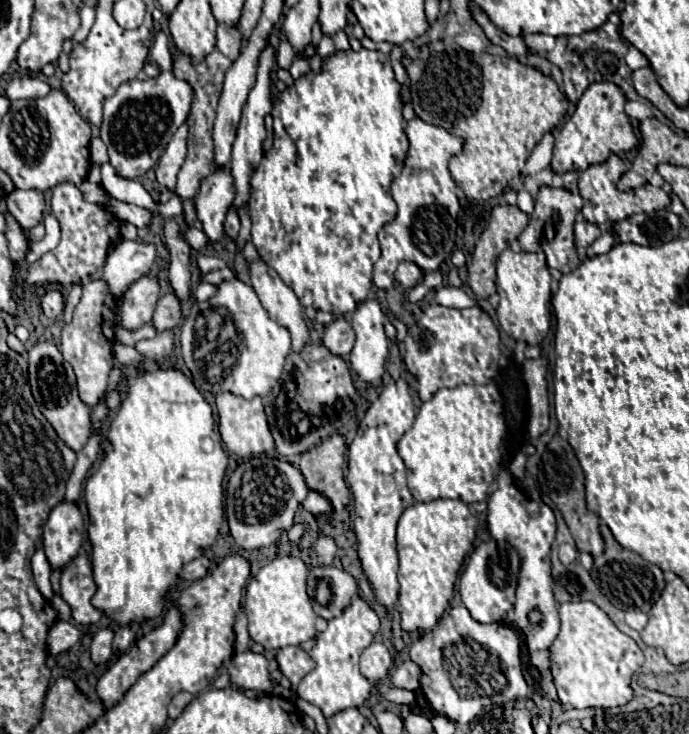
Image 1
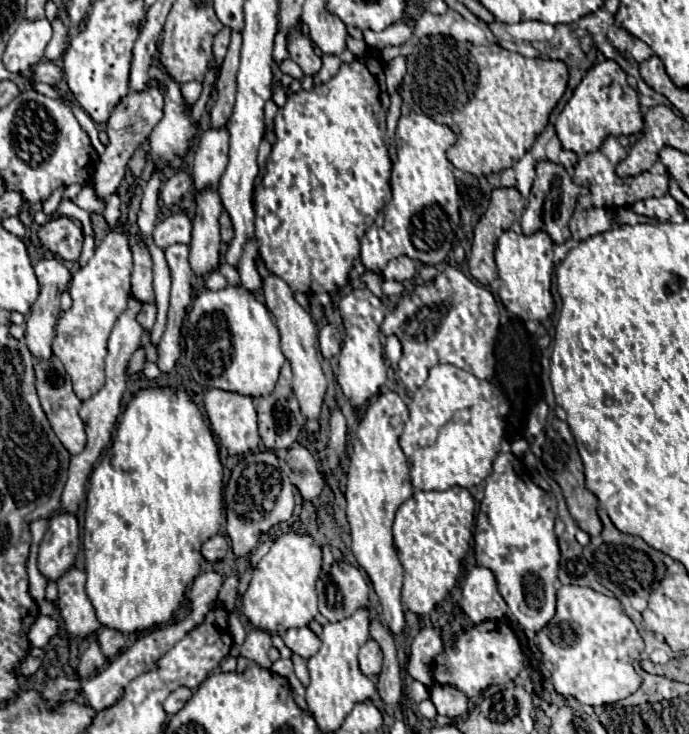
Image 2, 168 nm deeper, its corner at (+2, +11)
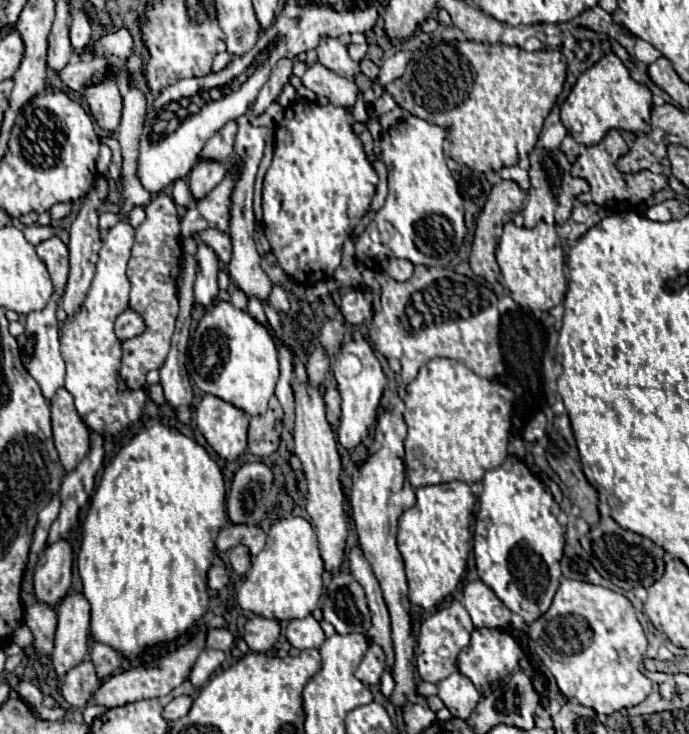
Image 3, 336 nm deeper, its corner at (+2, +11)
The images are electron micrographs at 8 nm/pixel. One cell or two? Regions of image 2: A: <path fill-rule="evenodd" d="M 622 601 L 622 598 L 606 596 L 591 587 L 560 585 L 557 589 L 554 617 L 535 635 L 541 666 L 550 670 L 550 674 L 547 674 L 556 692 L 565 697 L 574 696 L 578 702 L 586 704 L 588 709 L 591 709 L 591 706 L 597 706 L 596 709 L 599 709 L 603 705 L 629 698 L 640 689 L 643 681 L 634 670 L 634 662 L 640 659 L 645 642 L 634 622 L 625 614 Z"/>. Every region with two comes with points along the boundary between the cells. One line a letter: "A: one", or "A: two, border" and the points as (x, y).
A: one

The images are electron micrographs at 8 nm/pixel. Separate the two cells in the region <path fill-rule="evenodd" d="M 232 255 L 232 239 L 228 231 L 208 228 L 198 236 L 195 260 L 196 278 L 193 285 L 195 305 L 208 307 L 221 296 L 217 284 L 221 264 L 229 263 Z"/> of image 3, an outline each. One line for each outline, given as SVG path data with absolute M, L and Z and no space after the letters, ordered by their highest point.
M208 228L201 232L198 240L210 246L220 261L220 264L229 263L232 255L232 239L228 231L219 228Z
M197 241L195 253L196 278L193 285L195 305L208 307L221 296L217 284L221 264L216 252L202 241Z

